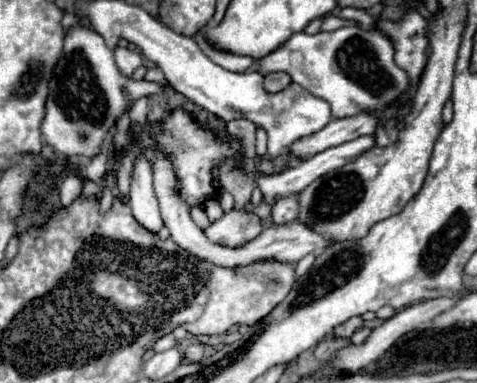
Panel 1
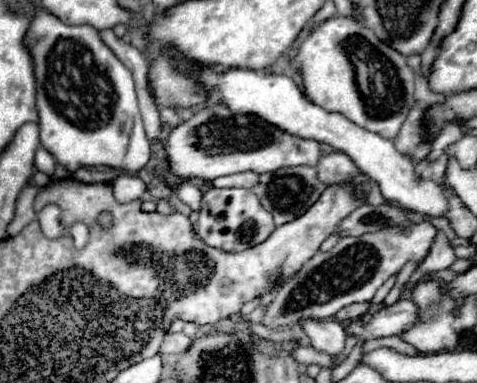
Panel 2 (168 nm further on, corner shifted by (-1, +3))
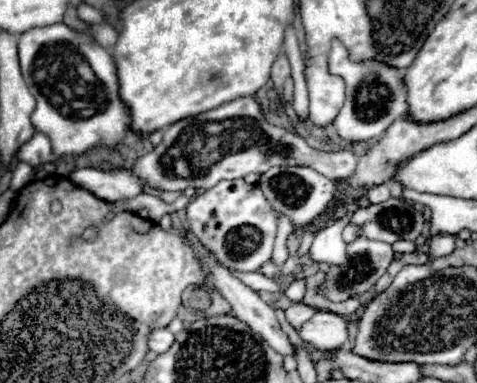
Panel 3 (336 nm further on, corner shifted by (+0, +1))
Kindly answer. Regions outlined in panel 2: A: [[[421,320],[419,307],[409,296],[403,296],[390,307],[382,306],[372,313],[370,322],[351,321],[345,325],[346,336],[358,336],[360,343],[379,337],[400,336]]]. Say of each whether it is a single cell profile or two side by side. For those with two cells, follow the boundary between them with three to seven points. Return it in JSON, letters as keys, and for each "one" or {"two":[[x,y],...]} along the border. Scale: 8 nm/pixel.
{"A":"one"}

